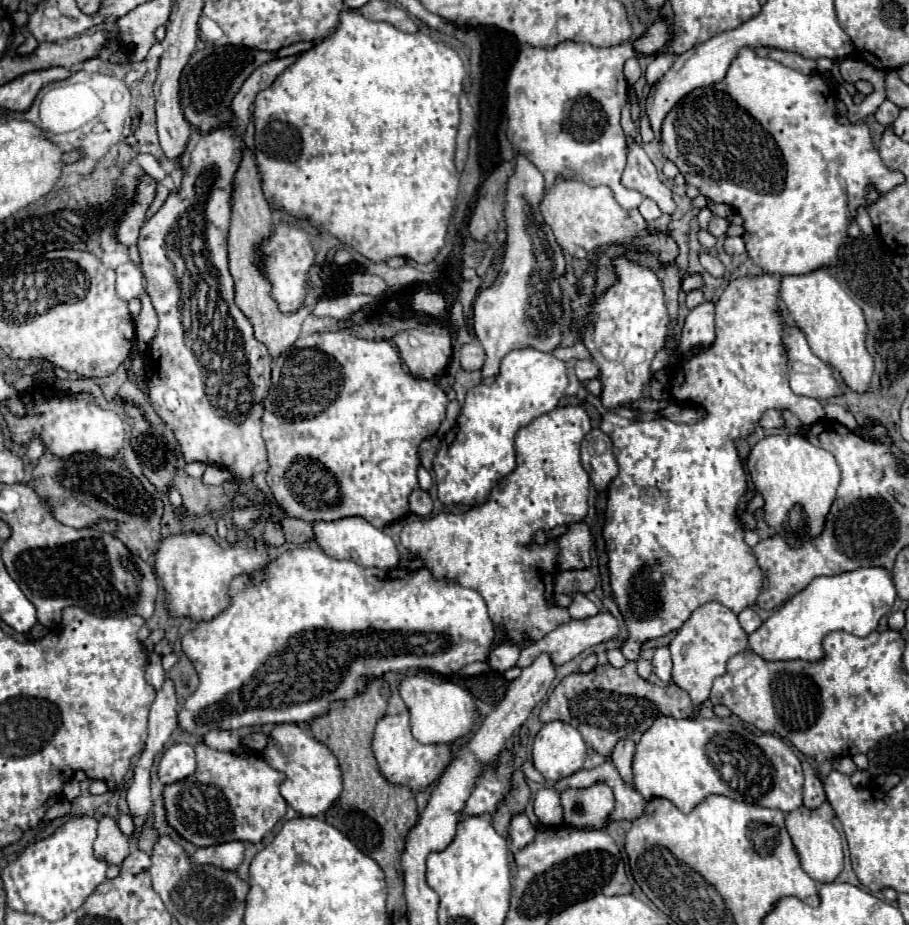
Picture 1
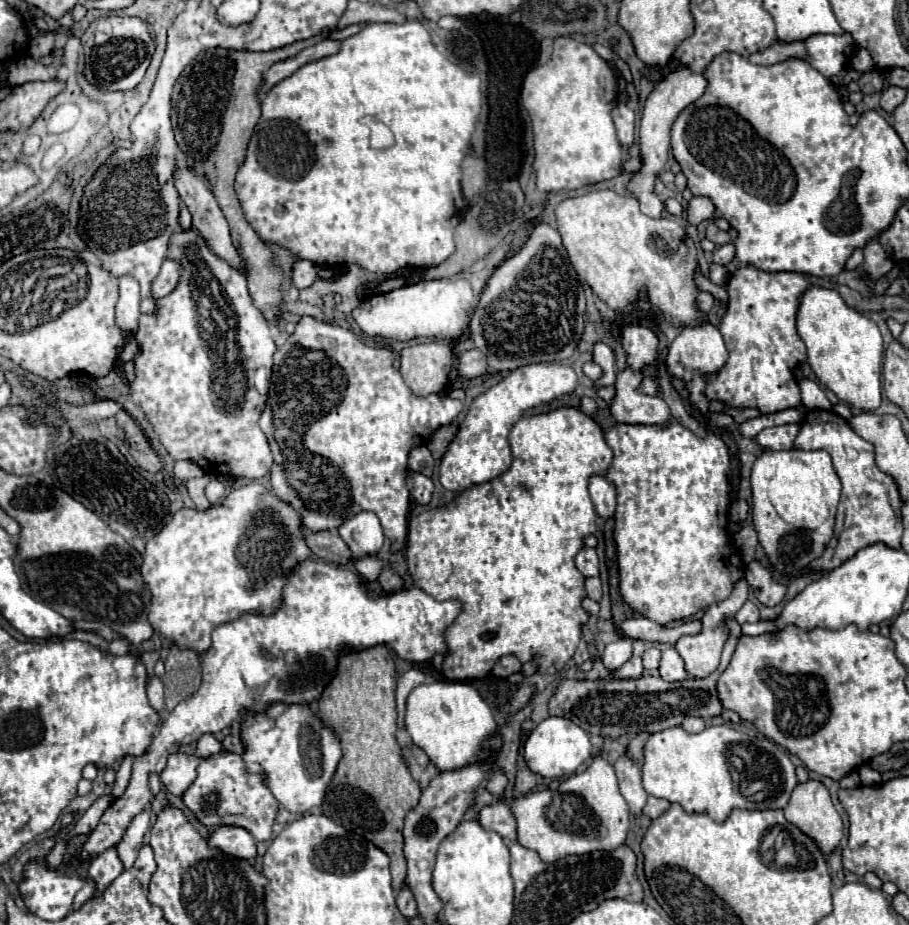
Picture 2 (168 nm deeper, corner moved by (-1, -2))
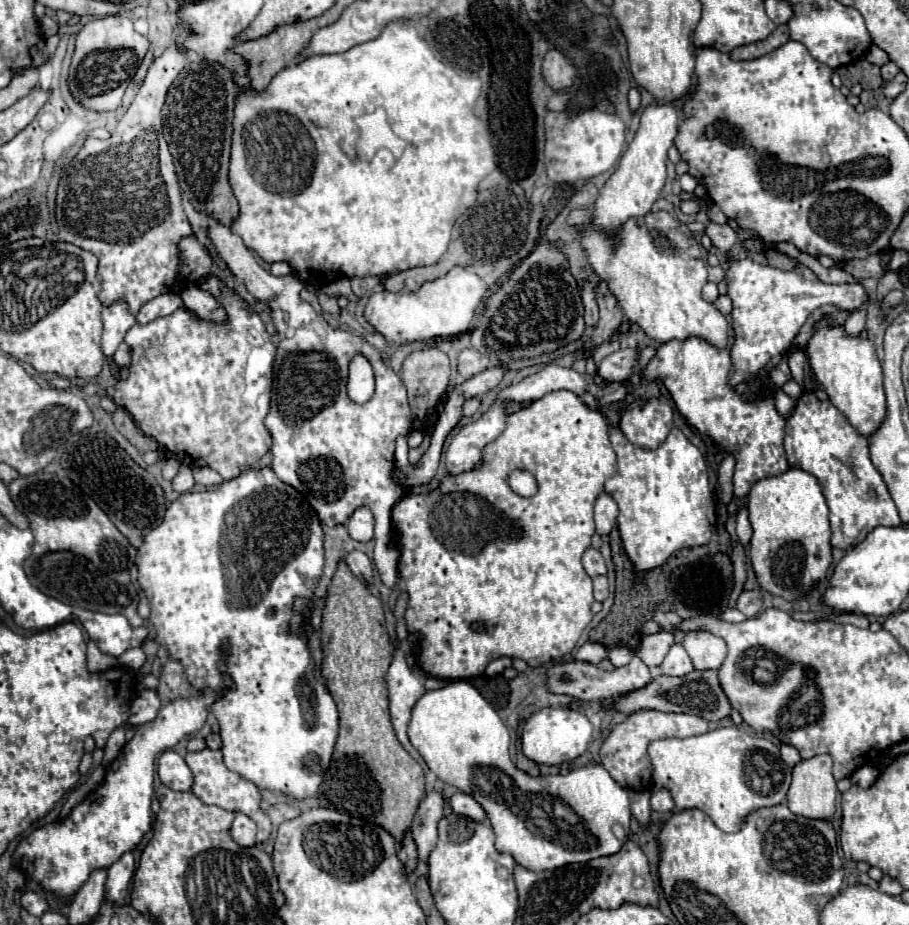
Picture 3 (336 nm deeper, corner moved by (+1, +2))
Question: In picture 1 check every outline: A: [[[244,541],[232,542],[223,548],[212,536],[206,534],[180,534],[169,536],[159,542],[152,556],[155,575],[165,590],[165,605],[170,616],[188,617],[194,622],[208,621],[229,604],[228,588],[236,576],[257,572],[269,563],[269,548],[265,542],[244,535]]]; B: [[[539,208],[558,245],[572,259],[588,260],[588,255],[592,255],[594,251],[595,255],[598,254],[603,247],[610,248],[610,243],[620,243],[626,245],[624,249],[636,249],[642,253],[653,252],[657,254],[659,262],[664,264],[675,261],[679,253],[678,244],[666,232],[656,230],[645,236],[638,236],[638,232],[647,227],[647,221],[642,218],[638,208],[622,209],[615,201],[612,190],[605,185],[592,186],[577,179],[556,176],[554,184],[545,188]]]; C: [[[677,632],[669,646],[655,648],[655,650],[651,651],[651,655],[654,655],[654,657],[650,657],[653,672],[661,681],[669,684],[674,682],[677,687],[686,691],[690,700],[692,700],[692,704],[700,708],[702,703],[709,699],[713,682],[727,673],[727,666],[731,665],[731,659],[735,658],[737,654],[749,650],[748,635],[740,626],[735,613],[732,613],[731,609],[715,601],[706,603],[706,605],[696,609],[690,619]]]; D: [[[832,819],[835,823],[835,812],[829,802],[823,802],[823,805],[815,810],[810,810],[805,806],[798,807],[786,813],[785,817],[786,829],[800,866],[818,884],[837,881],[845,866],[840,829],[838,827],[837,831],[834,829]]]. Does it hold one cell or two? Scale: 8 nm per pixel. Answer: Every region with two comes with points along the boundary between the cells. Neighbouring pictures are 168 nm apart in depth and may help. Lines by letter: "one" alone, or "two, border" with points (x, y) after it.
A: one
B: one
C: two, border (669, 646), (668, 650), (672, 663), (670, 677), (672, 681)
D: one

